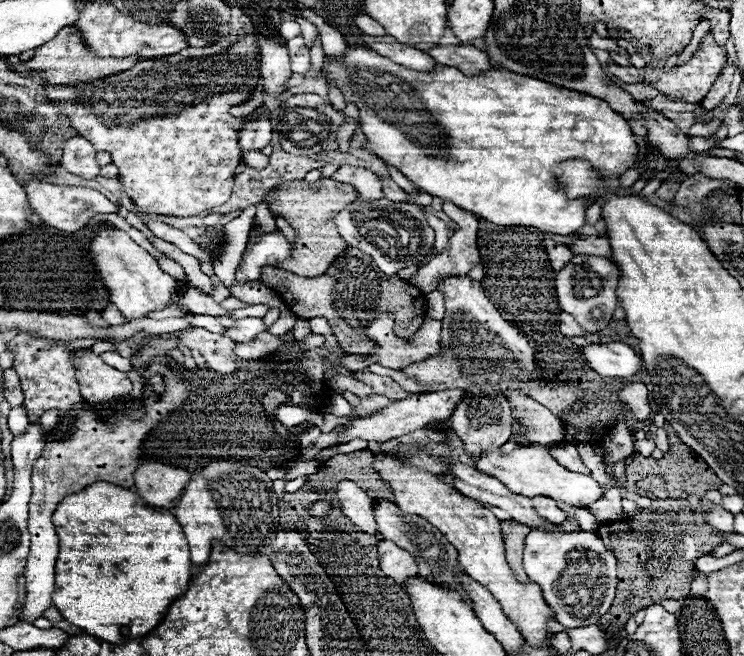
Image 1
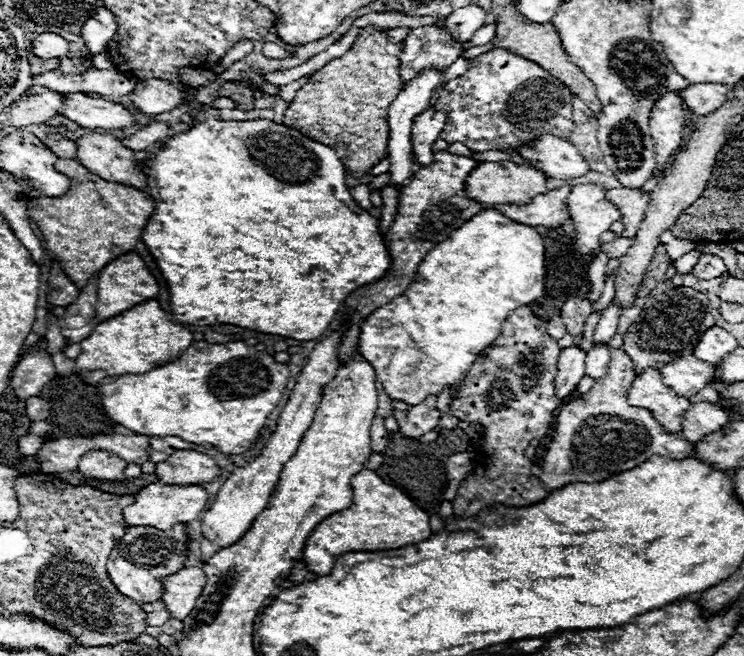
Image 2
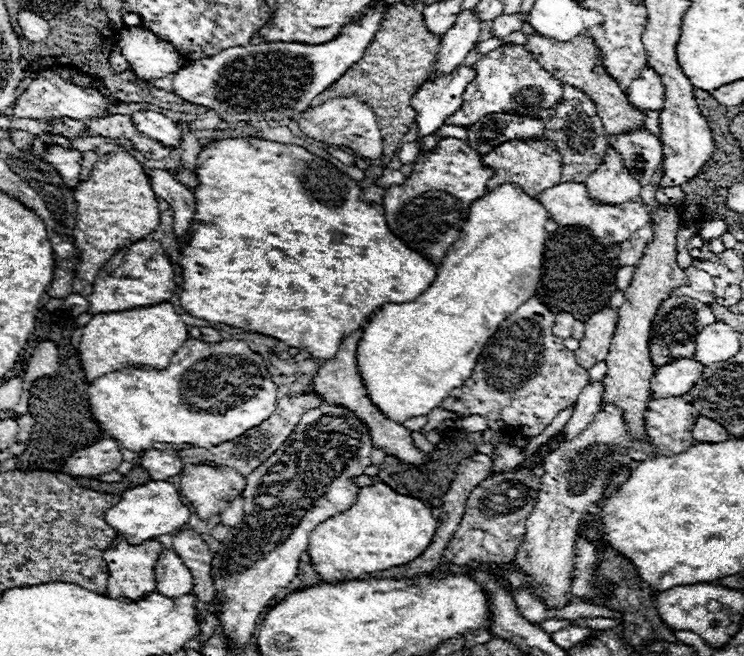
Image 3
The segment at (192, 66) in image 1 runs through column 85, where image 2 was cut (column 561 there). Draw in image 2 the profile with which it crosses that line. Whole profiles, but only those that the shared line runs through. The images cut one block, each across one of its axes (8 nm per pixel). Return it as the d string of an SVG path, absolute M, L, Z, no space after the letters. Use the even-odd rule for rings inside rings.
M494 48L476 56L466 74L448 80L434 106L448 112L442 140L460 142L472 152L486 152L524 144L542 134L568 138L574 128L570 102L572 92L550 72L510 50Z

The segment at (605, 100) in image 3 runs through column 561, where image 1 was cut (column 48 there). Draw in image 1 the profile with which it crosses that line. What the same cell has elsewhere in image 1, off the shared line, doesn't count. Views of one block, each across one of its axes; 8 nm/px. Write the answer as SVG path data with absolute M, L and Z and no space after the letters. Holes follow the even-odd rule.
M72 26L72 28L62 28L48 44L36 48L36 54L28 62L20 62L16 66L16 72L18 74L34 72L42 80L48 80L50 84L70 86L70 84L76 84L76 82L88 82L88 80L96 80L96 78L102 78L102 76L110 76L110 74L120 72L120 70L128 70L138 60L140 60L138 56L128 56L128 58L98 58L84 44L84 38L82 38L80 30Z

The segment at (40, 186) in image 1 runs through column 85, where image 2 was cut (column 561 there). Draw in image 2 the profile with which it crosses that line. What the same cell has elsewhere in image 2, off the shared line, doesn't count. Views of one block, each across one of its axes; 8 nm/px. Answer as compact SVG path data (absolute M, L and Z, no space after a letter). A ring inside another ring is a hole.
M562 186L556 190L550 190L546 194L538 194L530 204L496 204L494 208L500 210L510 220L530 224L530 226L546 226L546 228L560 228L568 216L568 204L566 198L570 194L570 186Z

